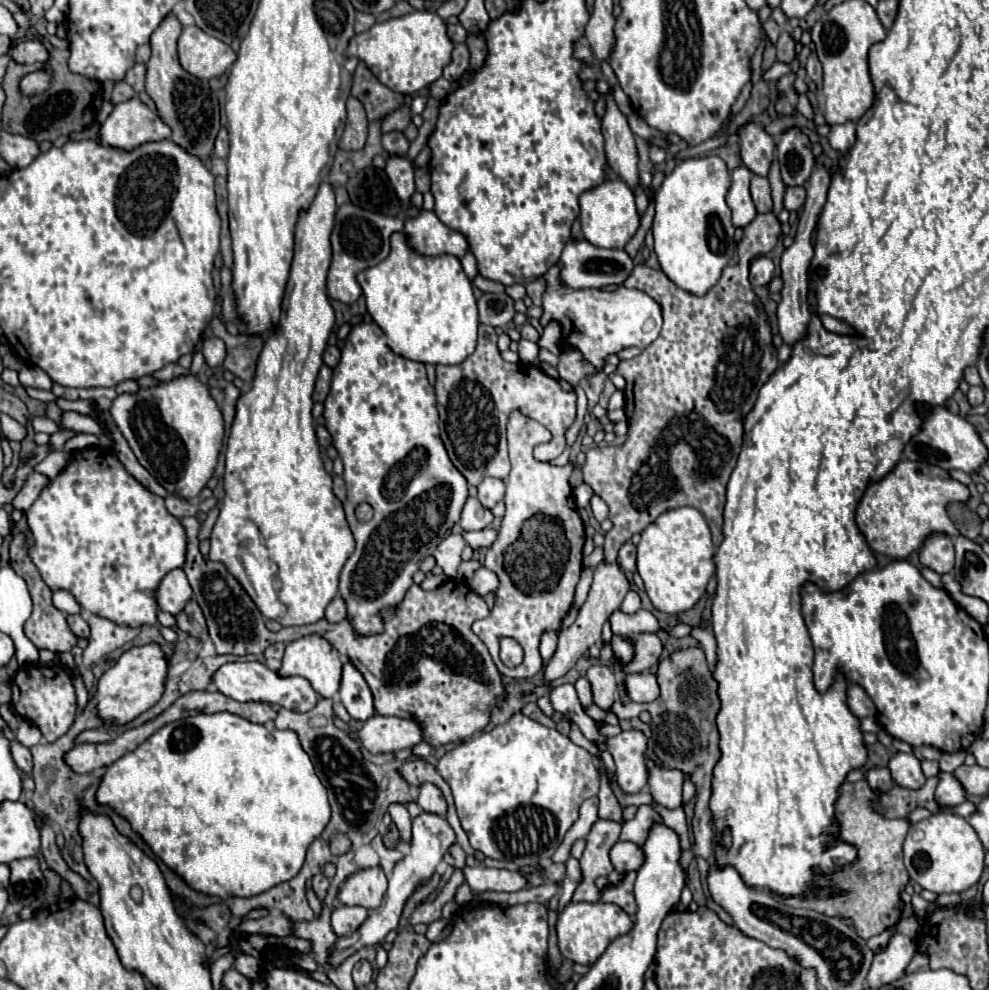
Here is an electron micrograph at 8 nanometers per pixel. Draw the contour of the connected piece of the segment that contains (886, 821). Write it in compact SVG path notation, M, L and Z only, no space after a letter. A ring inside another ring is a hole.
M866 780L844 782L840 788L840 796L836 804L840 836L842 840L858 848L858 862L852 866L846 866L842 872L834 874L832 878L818 876L818 884L826 888L832 882L834 888L840 888L846 894L830 898L828 890L824 890L820 896L810 896L804 900L784 898L784 902L794 908L810 908L810 910L818 910L820 914L826 914L832 918L852 920L854 932L862 936L864 940L896 926L902 914L902 906L904 906L900 892L904 892L904 888L910 884L910 876L902 862L902 844L908 834L910 822L908 818L882 816L880 812L874 810L874 802L878 802L878 792L870 790L870 786L866 786Z

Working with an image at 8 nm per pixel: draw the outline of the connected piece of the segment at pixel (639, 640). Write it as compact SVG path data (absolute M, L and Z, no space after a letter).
M644 632L644 634L634 636L634 640L636 640L636 656L628 666L622 668L626 674L648 672L652 666L658 664L660 654L662 654L662 642L656 634Z

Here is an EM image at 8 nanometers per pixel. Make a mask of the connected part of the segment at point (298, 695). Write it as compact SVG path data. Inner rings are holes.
M230 662L230 664L224 664L214 674L212 684L222 694L226 694L238 702L268 702L268 704L276 704L276 706L296 710L296 712L308 712L318 702L318 694L314 694L314 688L310 686L310 682L306 682L306 678L280 676L276 670L270 670L262 662Z

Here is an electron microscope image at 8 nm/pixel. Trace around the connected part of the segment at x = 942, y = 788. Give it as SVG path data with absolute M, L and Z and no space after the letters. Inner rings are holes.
M938 772L938 788L936 802L942 806L958 806L966 800L966 790L962 790L962 782L954 778L952 772Z

